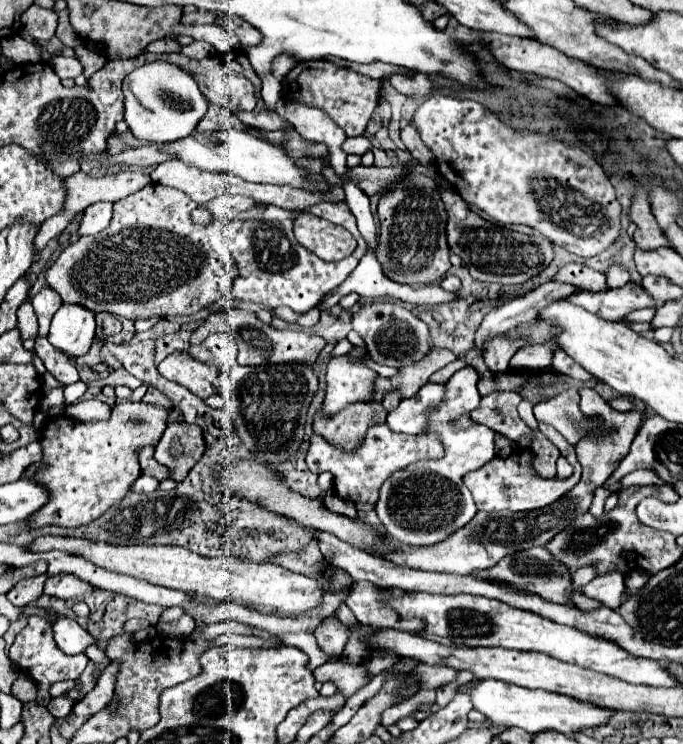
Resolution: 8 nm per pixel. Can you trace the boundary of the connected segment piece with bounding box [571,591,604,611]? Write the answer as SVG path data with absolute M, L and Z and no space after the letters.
M578 591L573 592L571 597L573 599L574 604L582 610L592 611L592 610L599 609L604 606L599 601L590 599L580 594Z

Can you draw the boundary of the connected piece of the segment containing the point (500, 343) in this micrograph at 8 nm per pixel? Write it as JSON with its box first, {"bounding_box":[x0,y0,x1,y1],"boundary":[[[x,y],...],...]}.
{"bounding_box":[485,335,517,373],"boundary":[[[501,335],[501,337],[495,337],[489,347],[485,349],[485,365],[491,373],[505,373],[507,371],[507,363],[509,359],[513,357],[517,349],[515,347],[509,347],[509,341]]]}

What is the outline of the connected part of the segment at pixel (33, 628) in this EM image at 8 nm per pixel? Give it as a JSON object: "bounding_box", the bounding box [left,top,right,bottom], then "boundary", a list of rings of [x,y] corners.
{"bounding_box":[9,617,89,705],"boundary":[[[27,617],[27,627],[15,637],[11,649],[9,649],[9,657],[17,663],[17,669],[27,671],[35,683],[37,683],[37,703],[47,705],[49,703],[49,685],[55,681],[65,681],[65,679],[77,679],[81,675],[81,671],[85,669],[85,665],[89,663],[89,659],[85,655],[67,655],[63,653],[54,640],[53,629],[51,623],[41,617]]]}

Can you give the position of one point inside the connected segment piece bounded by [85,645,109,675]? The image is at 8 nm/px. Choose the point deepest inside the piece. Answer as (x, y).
(92, 652)

